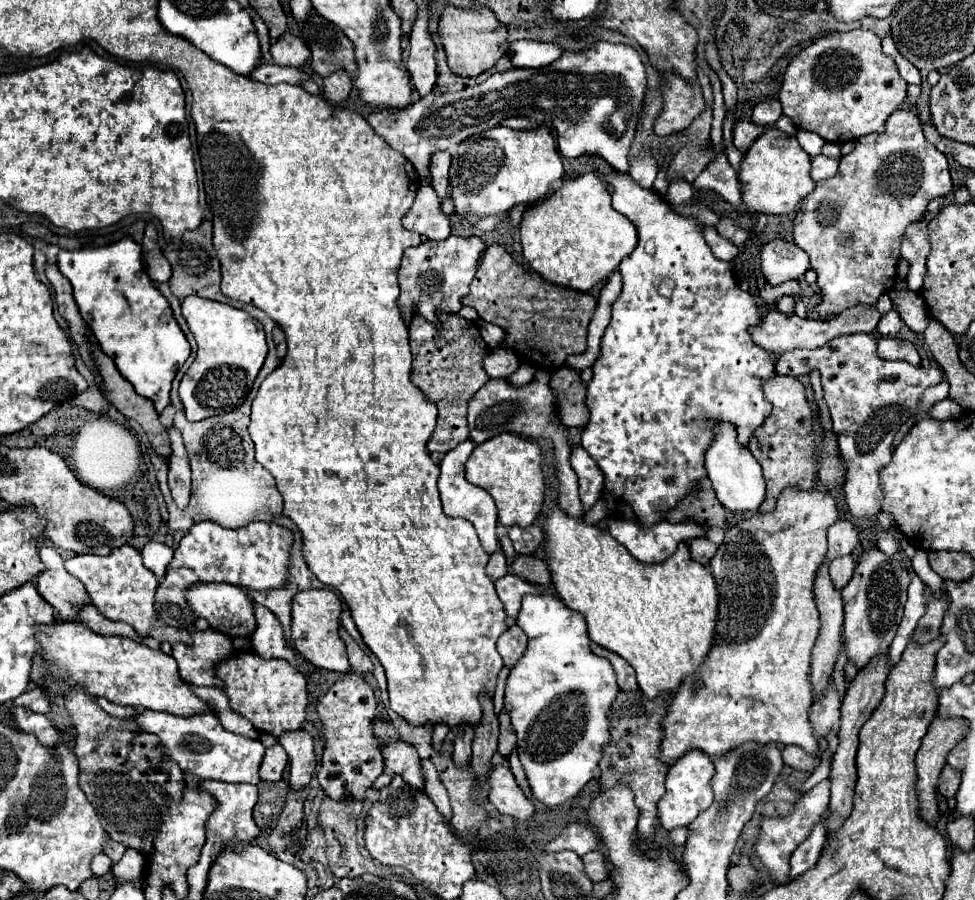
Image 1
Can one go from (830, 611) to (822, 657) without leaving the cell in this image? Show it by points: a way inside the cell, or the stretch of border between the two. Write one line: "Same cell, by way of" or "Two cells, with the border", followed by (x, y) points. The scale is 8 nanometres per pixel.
Same cell, by way of (829, 634)

